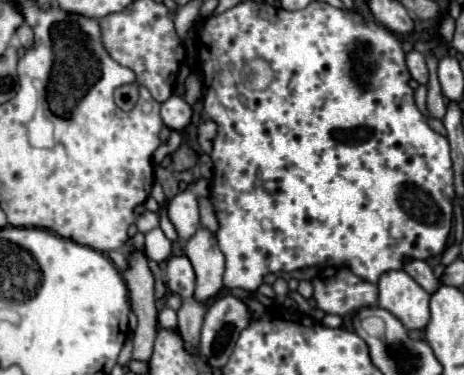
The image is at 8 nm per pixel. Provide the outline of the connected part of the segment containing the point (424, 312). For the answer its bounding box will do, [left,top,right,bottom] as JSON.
[378,271,430,329]

